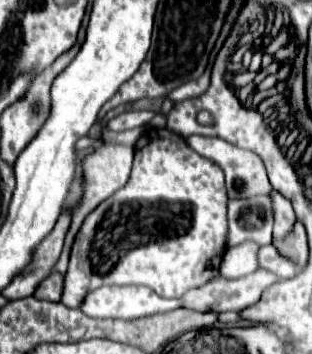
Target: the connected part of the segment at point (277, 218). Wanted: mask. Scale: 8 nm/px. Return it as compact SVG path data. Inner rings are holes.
M272 192L272 200L274 200L274 238L284 240L294 230L296 214L292 210L292 204L278 192Z

